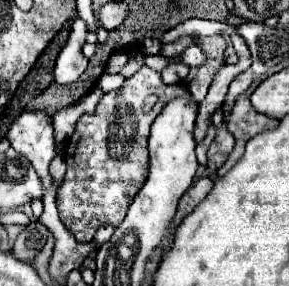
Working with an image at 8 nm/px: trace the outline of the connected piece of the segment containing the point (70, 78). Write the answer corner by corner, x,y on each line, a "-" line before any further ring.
76,18
74,24
72,24
72,32
70,32
68,40
66,40
64,48
60,50
60,54
56,58
54,80
58,84
72,84
72,82
76,82
82,76
82,72
86,70
88,58
84,58
84,54
82,54
86,32
88,32
86,22

